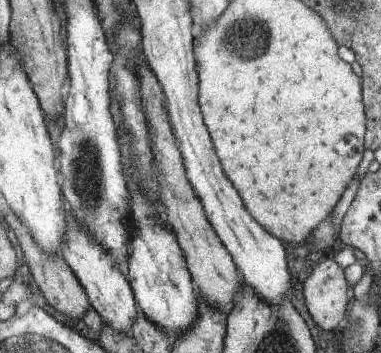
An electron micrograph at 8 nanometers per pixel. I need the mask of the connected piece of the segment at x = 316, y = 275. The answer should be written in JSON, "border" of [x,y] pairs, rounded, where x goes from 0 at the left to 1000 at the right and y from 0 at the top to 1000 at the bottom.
{"border":[[[864,731],[829,751],[793,799],[793,844],[824,918],[874,935],[898,912],[908,878],[908,793],[898,756]]]}

